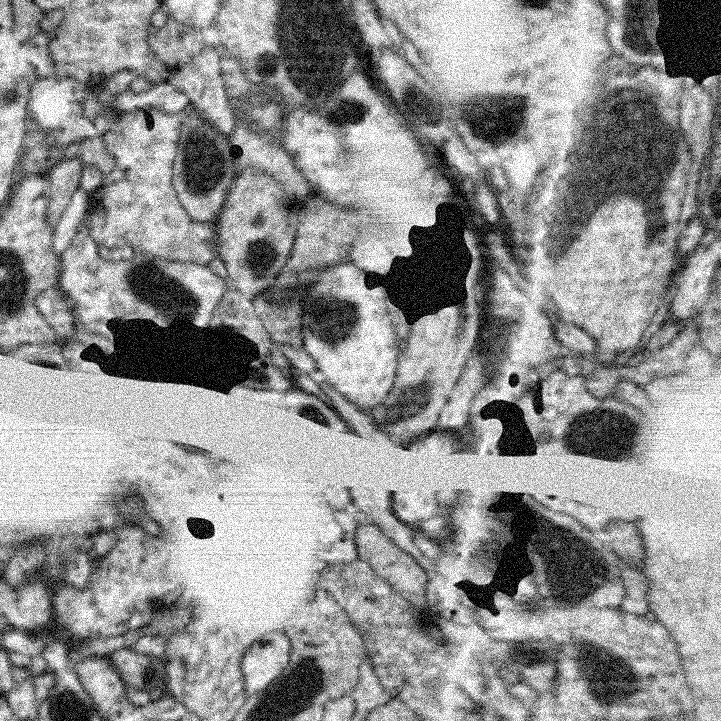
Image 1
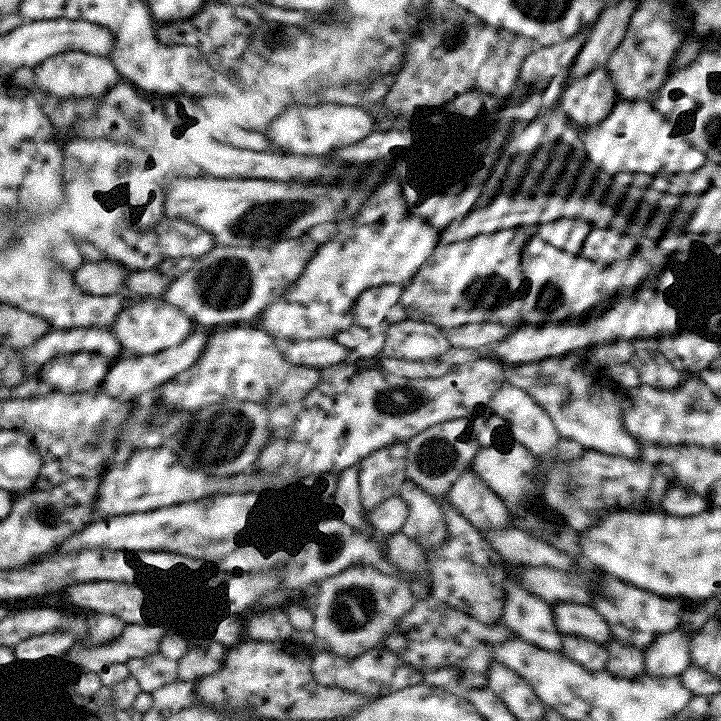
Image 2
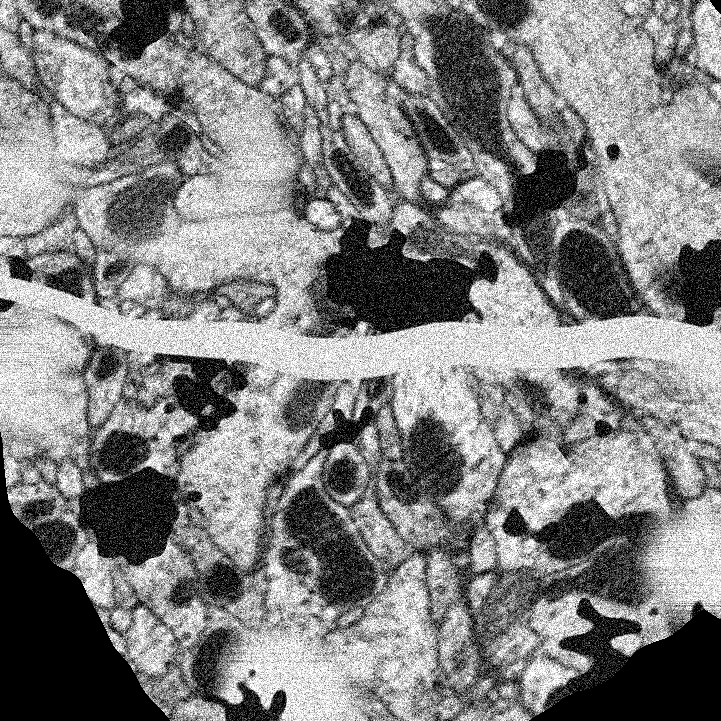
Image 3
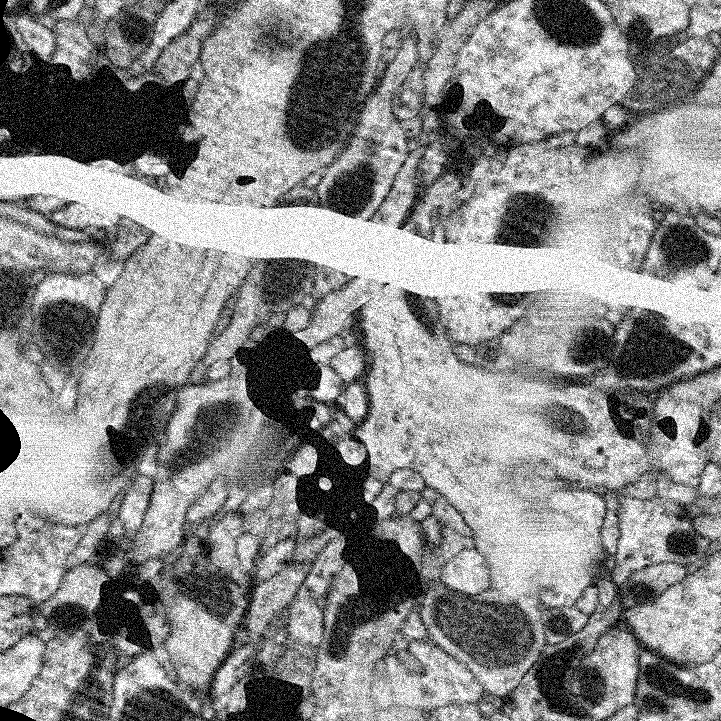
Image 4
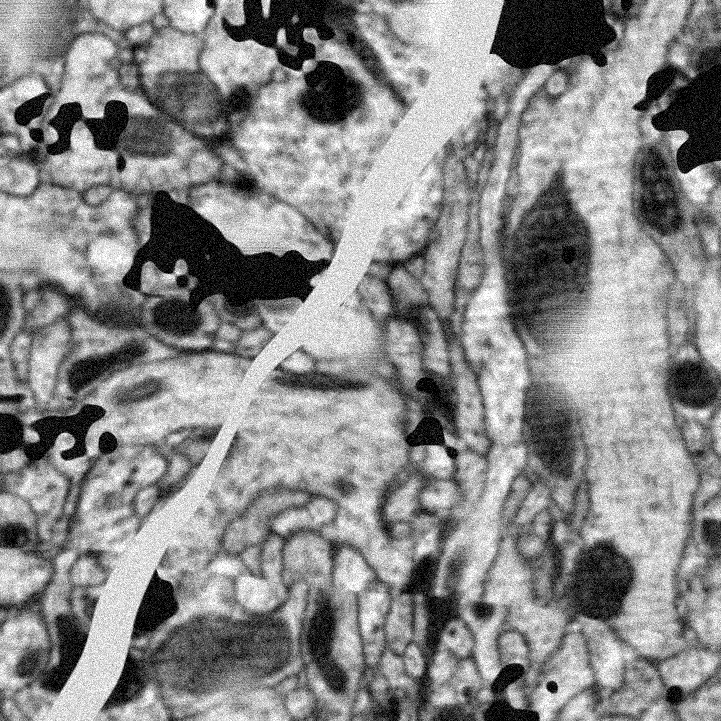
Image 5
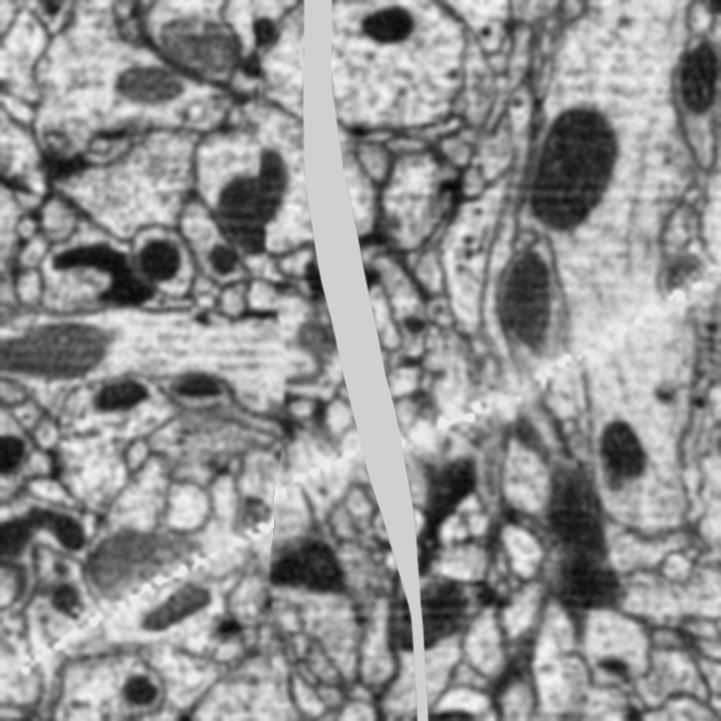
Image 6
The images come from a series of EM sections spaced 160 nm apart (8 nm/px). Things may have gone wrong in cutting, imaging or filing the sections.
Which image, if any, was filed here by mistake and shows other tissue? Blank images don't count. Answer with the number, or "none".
2

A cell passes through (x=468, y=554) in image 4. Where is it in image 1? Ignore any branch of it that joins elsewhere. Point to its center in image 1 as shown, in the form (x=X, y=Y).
(x=263, y=663)

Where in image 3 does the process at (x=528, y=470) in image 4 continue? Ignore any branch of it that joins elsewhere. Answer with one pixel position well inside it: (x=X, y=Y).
(x=247, y=294)

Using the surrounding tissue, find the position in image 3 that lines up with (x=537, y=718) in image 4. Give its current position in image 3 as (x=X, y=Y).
(x=43, y=220)

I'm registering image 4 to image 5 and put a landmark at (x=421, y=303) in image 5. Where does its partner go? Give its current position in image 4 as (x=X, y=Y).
(x=447, y=148)

